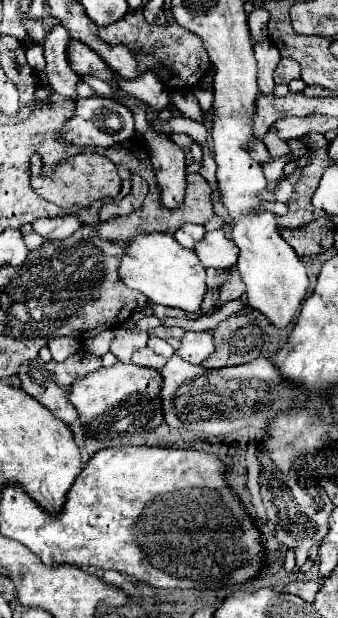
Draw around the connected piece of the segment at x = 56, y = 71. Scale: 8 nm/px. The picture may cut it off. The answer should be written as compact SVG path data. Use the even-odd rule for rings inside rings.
M57 24L45 40L45 60L47 60L47 76L49 76L49 84L53 88L53 92L61 94L63 98L69 100L77 100L77 84L79 84L79 76L77 72L69 66L69 58L67 58L67 48L69 48L71 36L69 32Z

